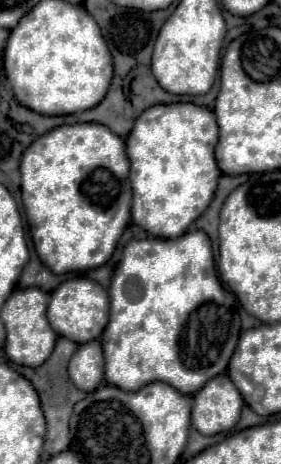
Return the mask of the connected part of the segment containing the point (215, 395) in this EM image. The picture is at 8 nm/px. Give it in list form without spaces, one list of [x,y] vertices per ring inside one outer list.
[[[227,373],[217,375],[193,395],[191,425],[203,435],[217,435],[239,421],[241,407],[243,397]]]

